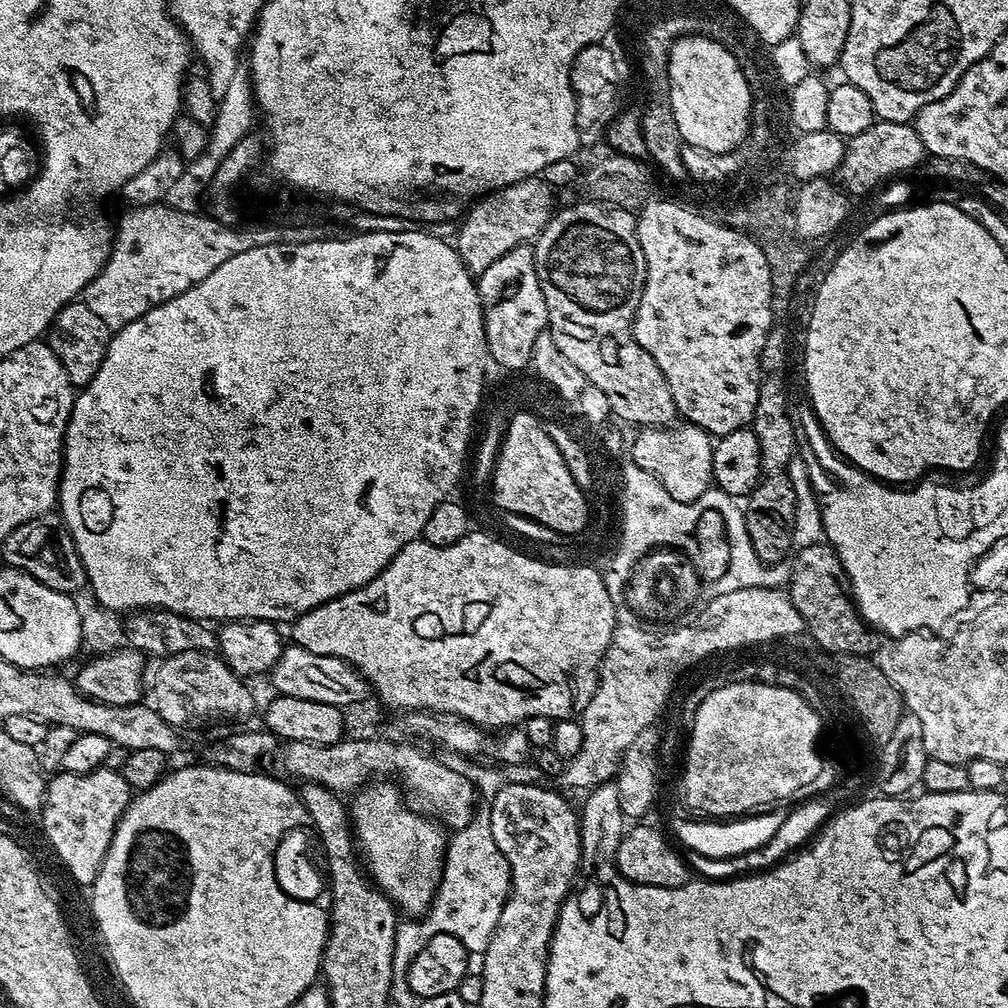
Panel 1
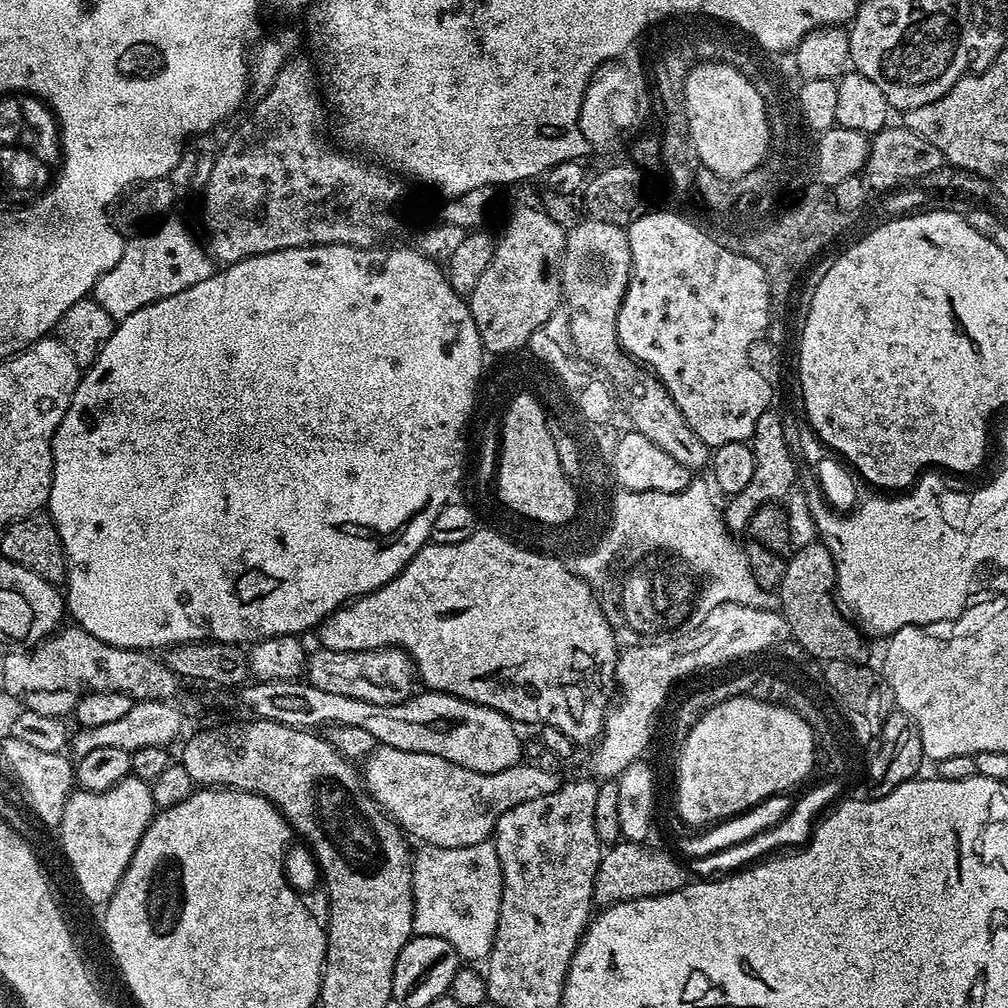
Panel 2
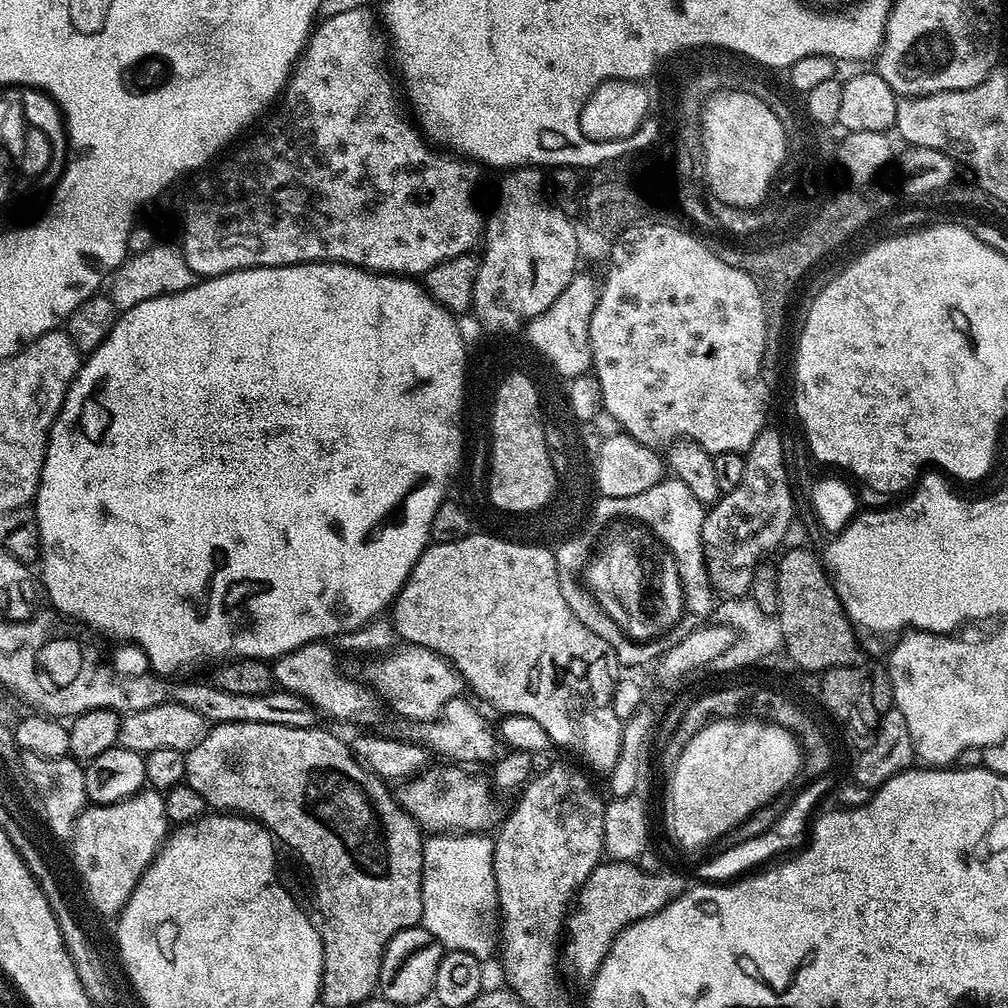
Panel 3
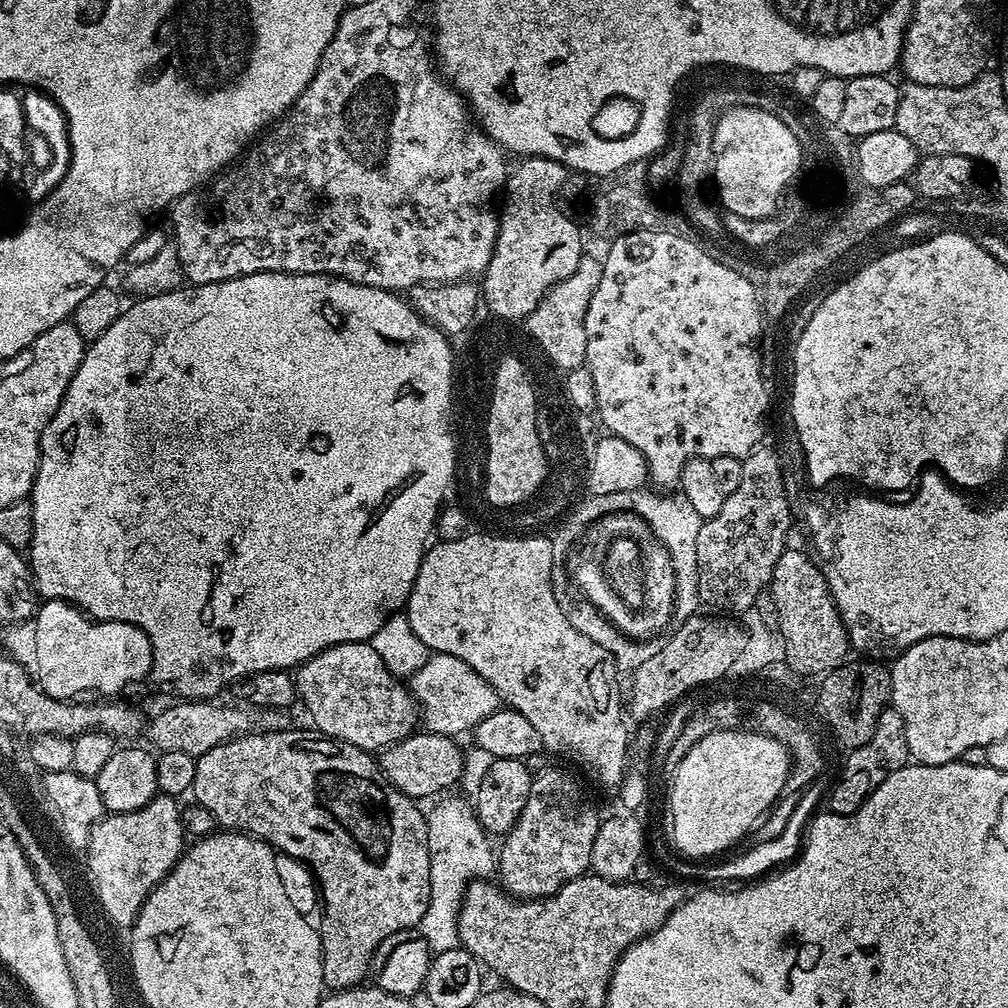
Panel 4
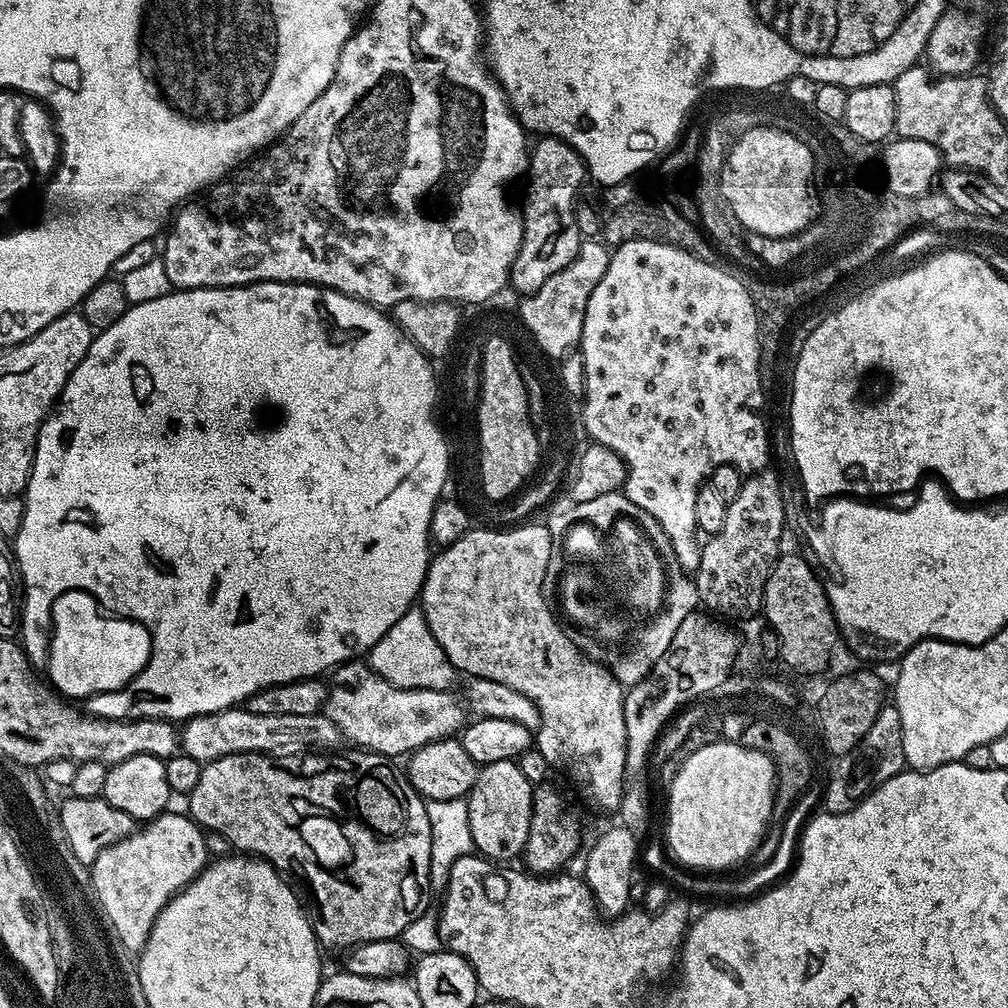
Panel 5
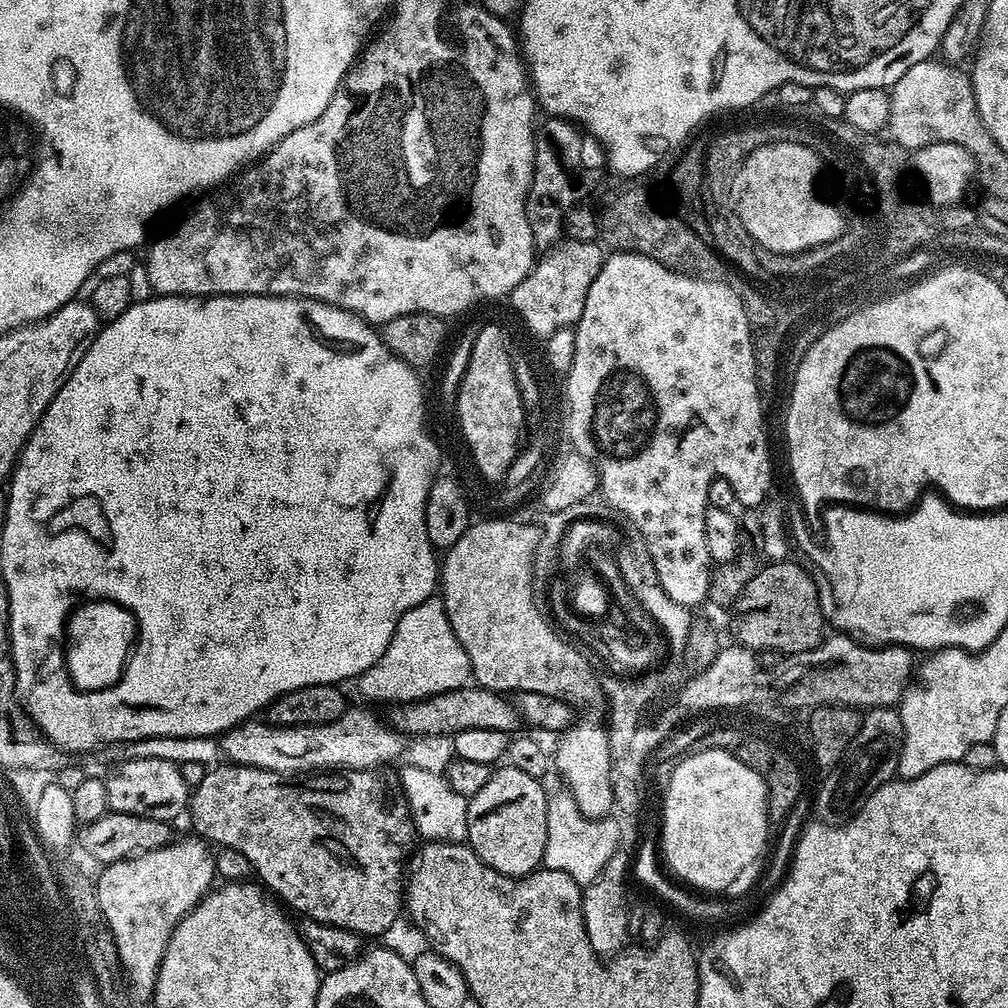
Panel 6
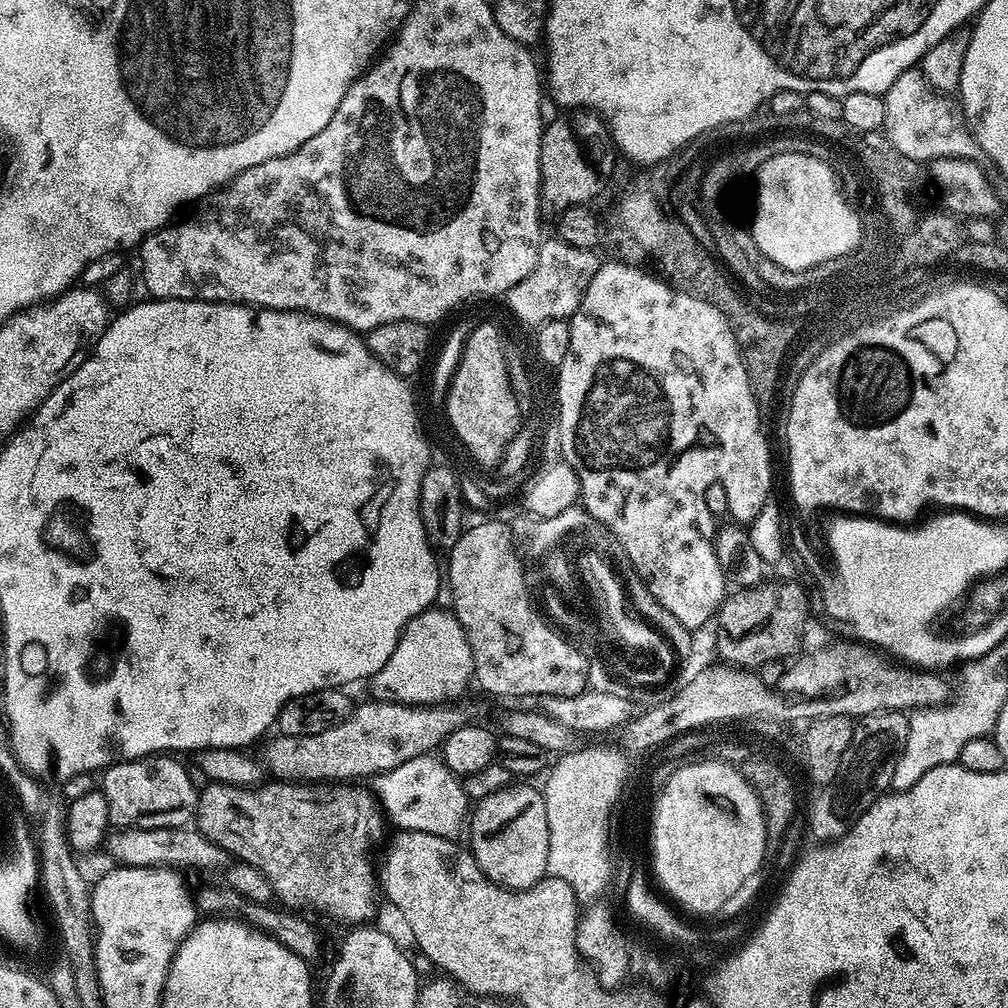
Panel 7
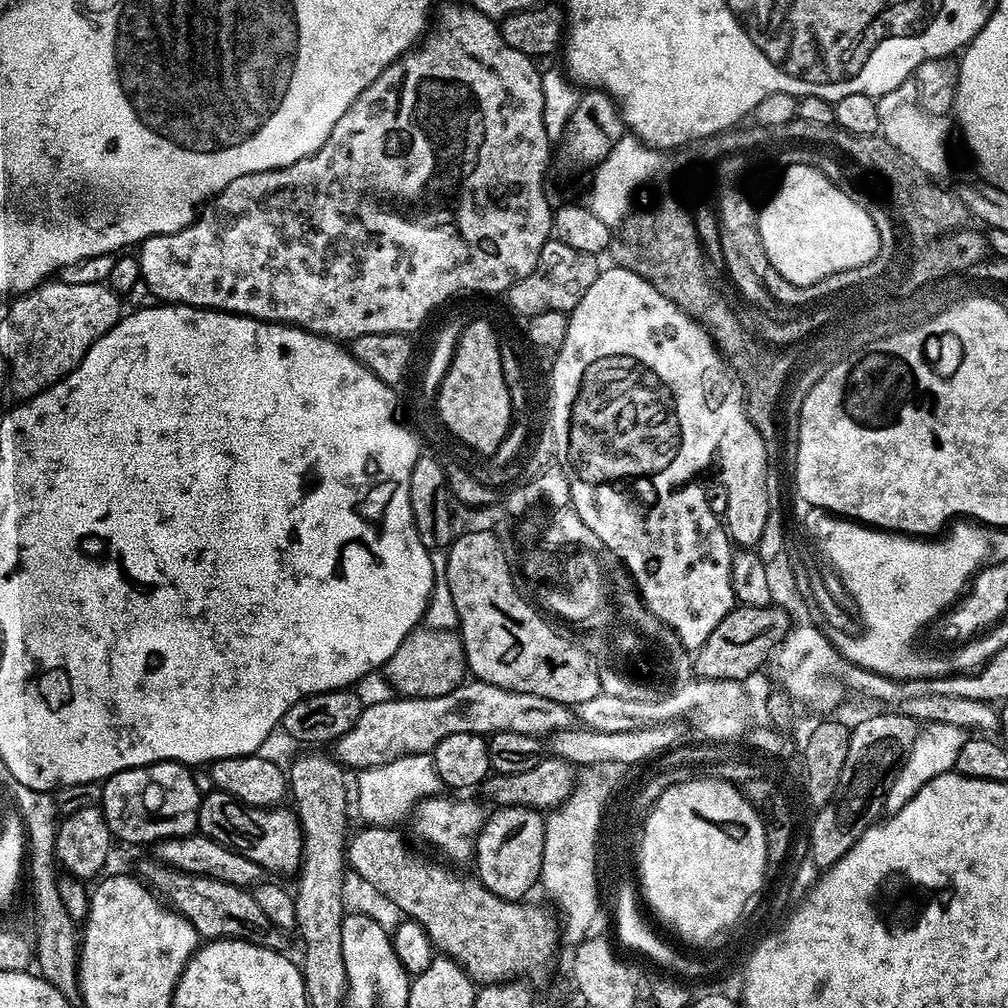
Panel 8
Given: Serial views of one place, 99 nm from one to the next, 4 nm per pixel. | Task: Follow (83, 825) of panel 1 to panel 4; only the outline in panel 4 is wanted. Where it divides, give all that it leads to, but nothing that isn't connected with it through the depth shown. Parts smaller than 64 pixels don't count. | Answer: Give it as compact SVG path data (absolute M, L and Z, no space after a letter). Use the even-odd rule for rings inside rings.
M156 795L146 806L142 806L133 812L113 812L105 815L103 820L90 830L86 857L88 856L87 880L96 880L98 895L102 898L102 904L106 906L106 914L114 918L118 926L130 926L140 913L140 908L159 884L168 876L168 872L179 862L186 851L186 833L180 814L182 811L177 797Z

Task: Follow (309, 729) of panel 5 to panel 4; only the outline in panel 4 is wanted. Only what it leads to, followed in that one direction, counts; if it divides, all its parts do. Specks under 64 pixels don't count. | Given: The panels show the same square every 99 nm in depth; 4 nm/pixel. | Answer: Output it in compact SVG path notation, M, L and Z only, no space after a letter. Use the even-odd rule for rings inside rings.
M184 700L164 708L156 717L147 721L146 737L147 743L157 753L178 750L181 754L190 754L198 757L206 754L206 750L212 750L227 740L233 740L244 736L247 732L283 732L289 727L285 713L280 710L249 710L244 706L230 708L220 702L209 702L206 700Z

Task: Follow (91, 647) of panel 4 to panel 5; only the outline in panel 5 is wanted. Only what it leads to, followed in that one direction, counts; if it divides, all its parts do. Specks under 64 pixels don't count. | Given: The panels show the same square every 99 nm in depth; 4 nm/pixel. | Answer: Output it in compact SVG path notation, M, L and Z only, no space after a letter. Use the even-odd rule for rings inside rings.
M64 591L51 607L52 636L46 669L53 689L63 697L85 699L124 688L152 656L152 636L145 623L128 616L104 613L86 591Z

